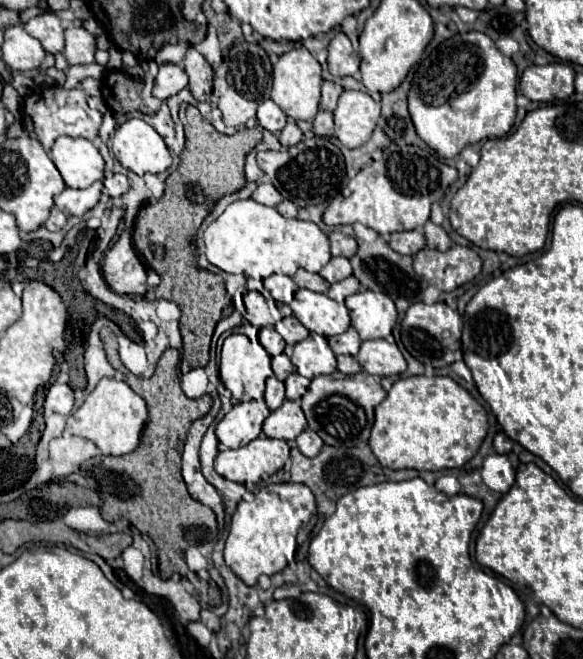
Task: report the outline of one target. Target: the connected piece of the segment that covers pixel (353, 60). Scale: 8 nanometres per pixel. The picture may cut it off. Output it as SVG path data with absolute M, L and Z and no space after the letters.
M338 33L328 45L328 67L334 77L358 77L360 57L352 49L350 39L344 33Z

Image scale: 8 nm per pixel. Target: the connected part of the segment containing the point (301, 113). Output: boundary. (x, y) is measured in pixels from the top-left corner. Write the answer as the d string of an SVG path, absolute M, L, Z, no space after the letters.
M296 47L288 53L284 53L272 71L272 101L286 113L286 117L294 121L312 121L318 111L320 101L320 85L322 85L322 67L316 61L316 57L306 47Z

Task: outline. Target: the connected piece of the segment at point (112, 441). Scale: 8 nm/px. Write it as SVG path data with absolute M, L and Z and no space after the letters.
M104 377L98 387L88 395L88 399L78 407L66 423L66 431L70 435L78 435L84 439L90 439L96 443L96 447L104 455L128 455L132 453L140 443L140 433L144 429L144 423L148 419L146 401L136 395L124 381L120 379L108 379Z

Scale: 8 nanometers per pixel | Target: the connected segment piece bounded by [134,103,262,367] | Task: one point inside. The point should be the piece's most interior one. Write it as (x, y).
(212, 164)

